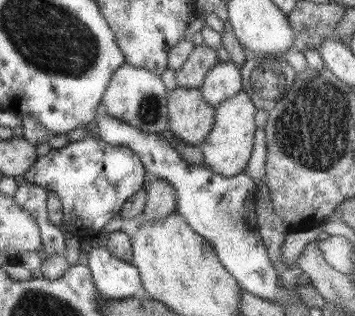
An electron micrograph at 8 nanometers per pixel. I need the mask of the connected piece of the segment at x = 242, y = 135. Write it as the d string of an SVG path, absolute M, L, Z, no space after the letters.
M236 92L234 96L223 100L215 106L216 113L213 127L206 135L206 138L199 145L204 158L205 166L220 176L236 176L242 173L248 159L250 158L253 147L254 131L254 113L256 109L244 92Z

